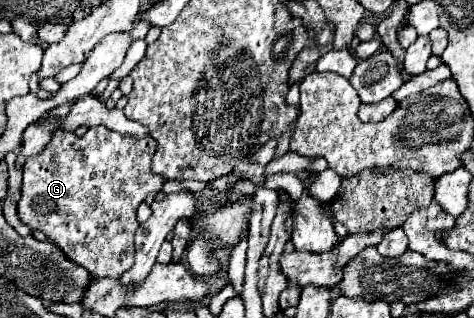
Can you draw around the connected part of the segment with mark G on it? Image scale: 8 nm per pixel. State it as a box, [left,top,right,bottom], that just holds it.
[17,126,165,278]

